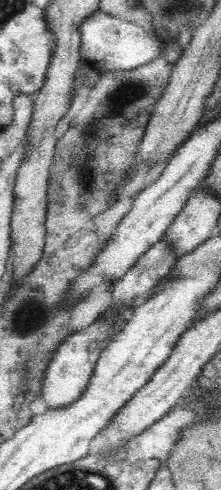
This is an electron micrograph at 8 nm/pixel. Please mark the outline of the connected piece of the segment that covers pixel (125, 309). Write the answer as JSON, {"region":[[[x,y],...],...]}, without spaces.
{"region":[[[161,239],[146,252],[144,252],[138,263],[132,269],[121,277],[113,289],[113,303],[111,307],[102,314],[90,327],[85,330],[77,331],[68,336],[62,344],[59,345],[52,357],[51,363],[47,368],[47,376],[43,383],[42,399],[47,409],[64,409],[68,405],[74,405],[76,401],[83,397],[91,384],[92,377],[95,375],[95,369],[103,355],[104,348],[108,341],[126,322],[127,316],[132,311],[132,306],[146,299],[152,293],[157,291],[160,281],[167,279],[168,273],[176,264],[176,257],[171,251],[171,247]]]}

